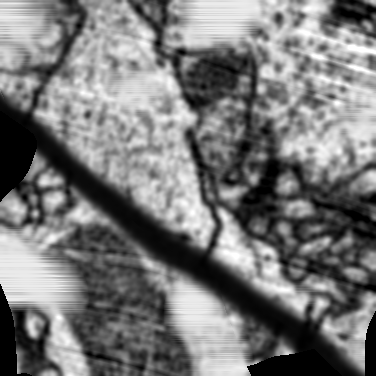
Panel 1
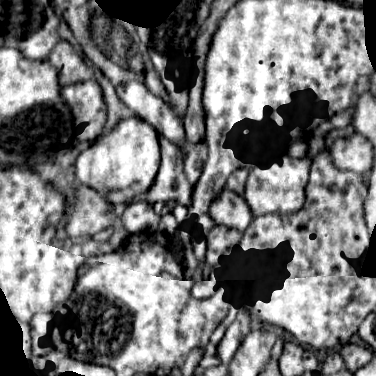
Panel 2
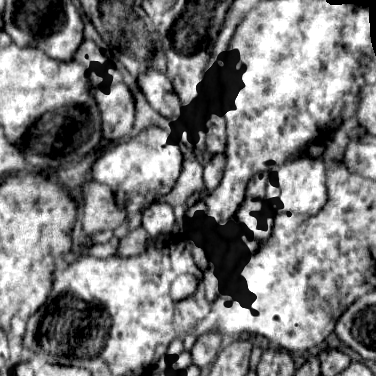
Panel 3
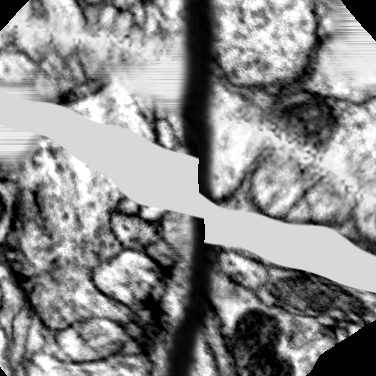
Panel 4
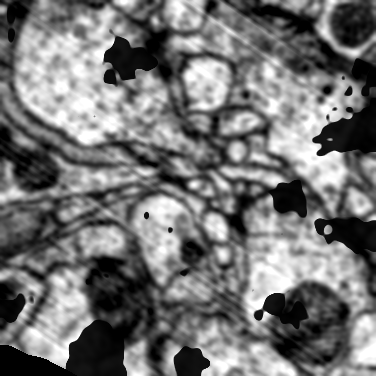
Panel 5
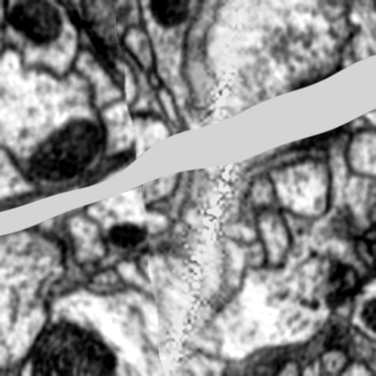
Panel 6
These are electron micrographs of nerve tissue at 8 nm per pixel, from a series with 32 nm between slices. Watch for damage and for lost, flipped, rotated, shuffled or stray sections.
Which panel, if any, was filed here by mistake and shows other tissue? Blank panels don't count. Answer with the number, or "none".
1

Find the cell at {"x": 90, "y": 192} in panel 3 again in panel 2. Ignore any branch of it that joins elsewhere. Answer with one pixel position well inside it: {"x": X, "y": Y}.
{"x": 90, "y": 214}

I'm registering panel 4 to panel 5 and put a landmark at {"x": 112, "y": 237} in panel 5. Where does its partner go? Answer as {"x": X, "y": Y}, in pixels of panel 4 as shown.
{"x": 262, "y": 185}

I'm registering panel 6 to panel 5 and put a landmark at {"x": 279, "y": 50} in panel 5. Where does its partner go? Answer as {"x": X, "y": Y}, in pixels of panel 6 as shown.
{"x": 347, "y": 253}

